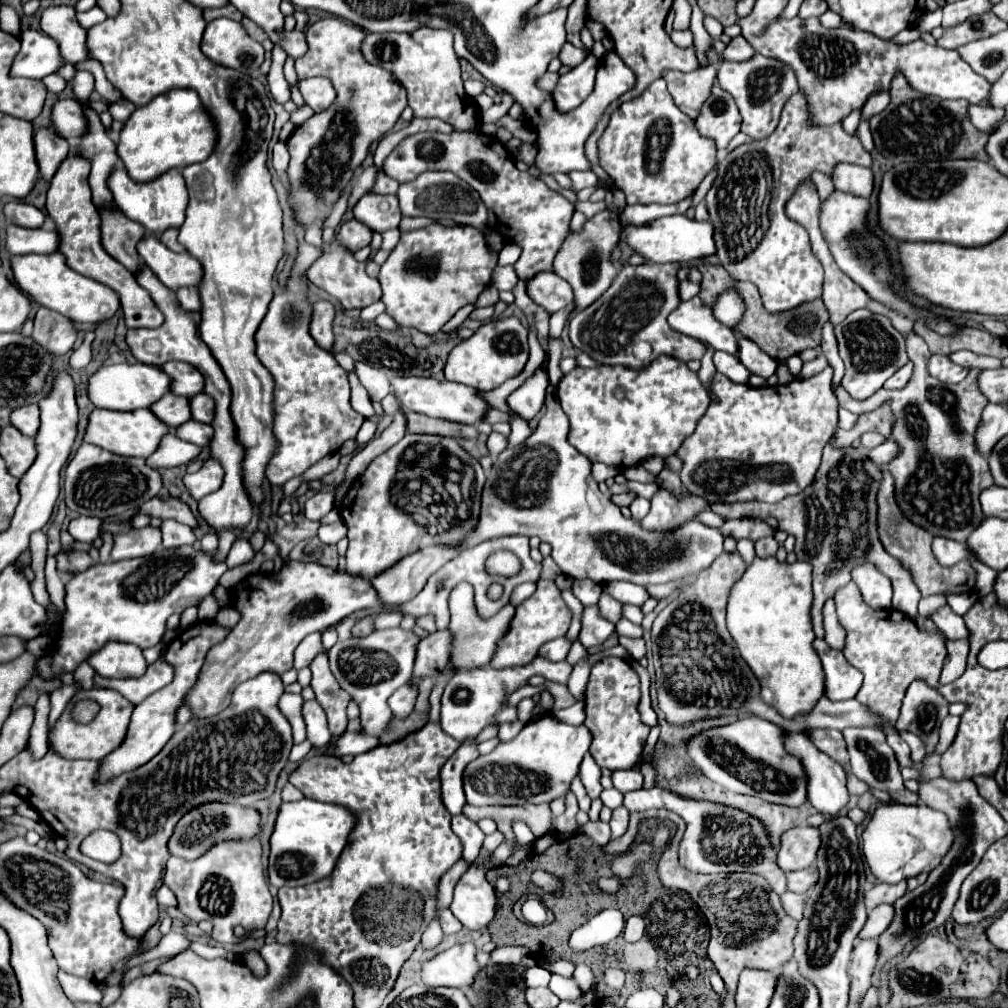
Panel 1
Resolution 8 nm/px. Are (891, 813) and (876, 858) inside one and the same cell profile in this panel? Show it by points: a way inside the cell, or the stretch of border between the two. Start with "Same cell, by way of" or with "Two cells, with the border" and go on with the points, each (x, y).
Same cell, by way of (885, 836)

